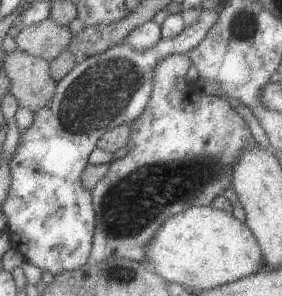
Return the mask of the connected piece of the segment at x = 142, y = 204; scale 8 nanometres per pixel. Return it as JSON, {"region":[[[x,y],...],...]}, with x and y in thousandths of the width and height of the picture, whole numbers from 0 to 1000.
{"region":[[[645,179],[624,186],[603,186],[567,213],[560,233],[553,233],[553,253],[546,253],[546,307],[539,307],[539,328],[532,328],[532,348],[525,348],[525,365],[511,375],[511,385],[468,419],[468,456],[461,456],[461,483],[454,483],[450,520],[418,541],[401,541],[390,551],[394,578],[333,632],[326,642],[330,679],[337,689],[340,723],[344,723],[344,787],[333,807],[330,848],[319,892],[340,895],[355,882],[376,882],[376,875],[461,875],[479,882],[518,885],[518,834],[539,821],[539,807],[553,801],[553,787],[582,767],[582,753],[613,733],[674,706],[674,699],[699,696],[755,696],[759,672],[773,659],[787,659],[801,639],[823,635],[823,584],[830,584],[830,564],[844,551],[844,530],[872,510],[872,503],[901,503],[908,497],[908,470],[887,443],[887,422],[872,416],[872,402],[816,355],[798,331],[723,321],[723,307],[702,287],[691,287],[667,267],[667,247],[684,226],[681,193],[670,179]]]}

